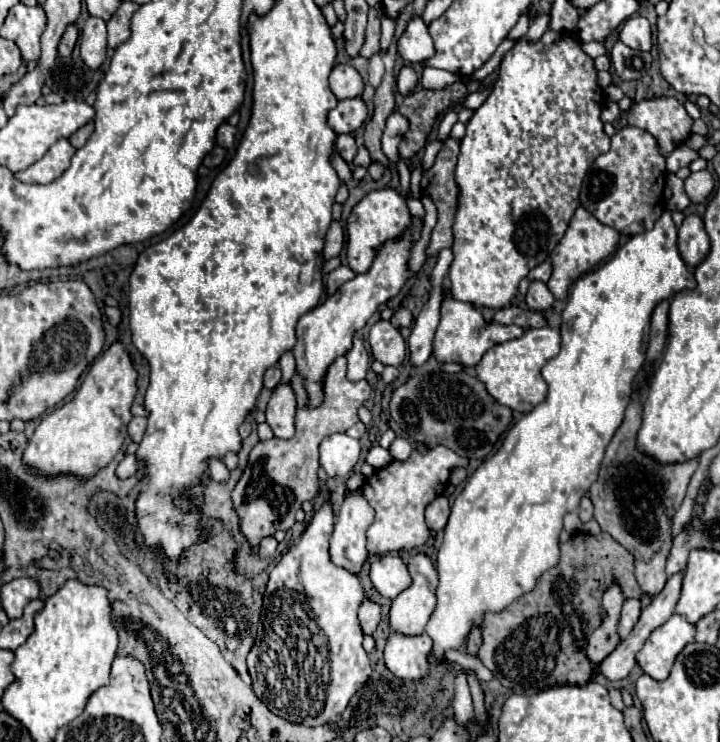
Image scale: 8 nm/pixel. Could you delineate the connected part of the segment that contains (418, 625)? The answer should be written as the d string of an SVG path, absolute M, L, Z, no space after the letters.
M418 552L408 560L408 572L412 576L412 584L392 602L390 628L400 634L414 636L424 632L424 626L436 608L438 572L430 556L424 552Z

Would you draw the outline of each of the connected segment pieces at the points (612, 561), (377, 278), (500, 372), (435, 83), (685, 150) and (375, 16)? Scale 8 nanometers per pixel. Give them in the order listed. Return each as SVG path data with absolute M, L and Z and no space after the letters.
M576 534L566 544L560 544L562 556L556 568L550 568L540 580L536 590L512 602L500 614L486 614L482 622L482 646L478 650L480 662L496 674L498 682L512 690L546 690L556 684L584 686L592 678L592 662L586 656L588 636L602 626L606 612L602 610L602 594L616 580L624 598L640 598L642 592L634 578L634 556L620 546L610 534Z
M402 236L398 240L386 242L378 256L366 274L356 274L354 280L346 282L336 294L332 294L326 302L316 306L314 310L306 312L298 324L296 324L296 346L292 348L296 358L296 374L302 376L306 394L308 394L308 406L320 406L324 400L322 382L328 372L328 366L342 354L346 354L352 348L354 332L364 328L368 318L378 310L380 304L394 298L400 288L406 284L408 278L414 274L408 268L408 256L410 256L410 240L408 236Z
M544 326L530 328L520 338L492 346L476 364L476 376L486 384L486 390L504 406L516 412L530 412L546 398L548 386L540 374L542 366L560 352L560 330Z
M430 66L424 68L424 88L440 90L440 88L454 84L456 80L458 80L458 76L448 70L438 70L438 68L430 68Z
M680 144L666 158L668 160L668 172L676 173L680 168L688 167L697 158L698 152L696 150L686 146L686 144Z
M370 8L366 42L360 50L360 56L364 56L364 58L370 58L372 54L378 54L378 50L380 50L380 18L382 18L382 12L378 8Z

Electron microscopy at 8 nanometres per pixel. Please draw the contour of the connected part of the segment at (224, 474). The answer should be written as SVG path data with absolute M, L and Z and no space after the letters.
M210 460L210 476L212 476L216 482L228 482L228 478L230 478L228 468L226 468L220 460Z

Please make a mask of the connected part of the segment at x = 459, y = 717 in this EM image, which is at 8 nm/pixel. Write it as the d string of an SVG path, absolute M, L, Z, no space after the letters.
M460 672L456 674L456 698L454 698L454 714L456 714L456 724L466 726L474 718L474 706L472 706L472 696L470 688L466 682L466 674Z

